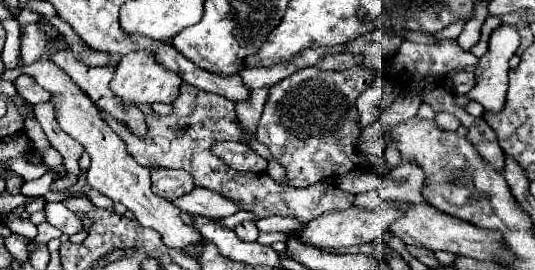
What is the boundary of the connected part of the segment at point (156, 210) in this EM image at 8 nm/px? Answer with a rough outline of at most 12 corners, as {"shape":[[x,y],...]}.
{"shape":[[51,55],[21,71],[51,93],[55,119],[91,157],[91,189],[123,203],[167,247],[201,241],[181,211],[151,191],[149,171]]}

